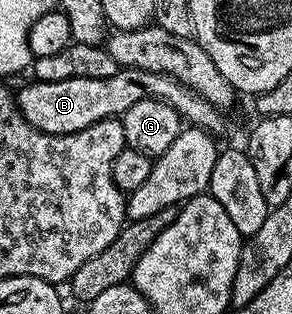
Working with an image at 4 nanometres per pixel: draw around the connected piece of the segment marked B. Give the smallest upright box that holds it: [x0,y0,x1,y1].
[17,68,224,135]

